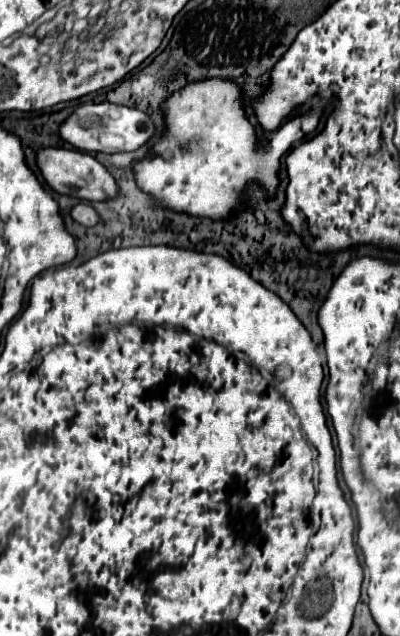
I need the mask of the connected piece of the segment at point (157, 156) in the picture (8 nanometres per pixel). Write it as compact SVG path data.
M220 78L188 84L186 88L172 94L164 102L168 132L154 146L152 156L134 164L136 182L142 190L152 194L160 204L170 206L178 212L188 212L192 216L208 216L208 218L228 218L230 212L240 206L242 190L244 190L248 180L258 180L262 186L266 186L268 194L272 194L276 190L280 156L286 154L290 150L290 146L294 142L298 142L304 134L312 132L318 126L322 108L324 108L322 102L316 104L308 114L302 114L302 116L296 116L296 118L288 120L274 134L270 134L266 144L258 144L256 130L244 116L238 86L234 86L232 82L224 82Z

